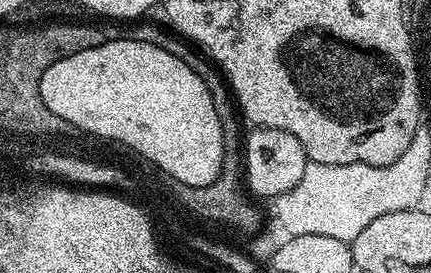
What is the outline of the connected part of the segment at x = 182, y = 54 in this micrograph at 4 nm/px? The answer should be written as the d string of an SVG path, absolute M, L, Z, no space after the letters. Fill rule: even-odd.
M138 24L131 26L134 27L128 30L129 37L137 38L140 42L155 42L160 48L172 52L172 56L176 56L176 60L184 60L184 64L188 64L188 68L192 68L192 72L196 72L196 76L200 76L200 80L204 80L204 88L208 88L208 96L212 96L212 104L216 104L216 116L220 120L222 129L222 171L218 177L218 186L214 186L214 190L210 190L210 198L206 198L206 214L214 214L214 218L226 218L226 228L243 230L246 234L260 229L262 214L258 211L257 204L259 205L259 203L251 197L244 185L244 170L240 165L240 134L238 138L240 118L236 113L236 106L232 101L230 88L226 85L225 78L205 54L199 52L185 38L169 29L161 30L158 26L138 27Z

